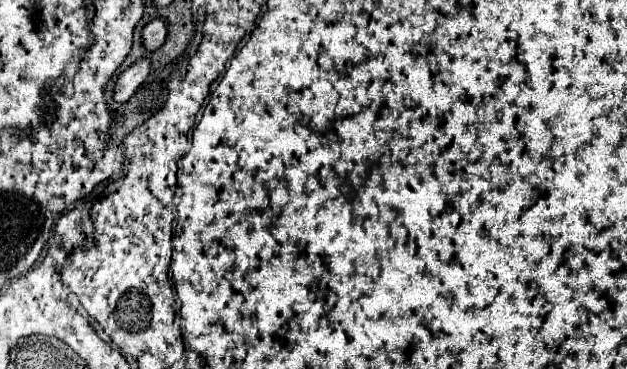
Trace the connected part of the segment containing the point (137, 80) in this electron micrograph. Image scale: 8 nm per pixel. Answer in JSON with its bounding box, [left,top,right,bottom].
[114,60,150,104]

